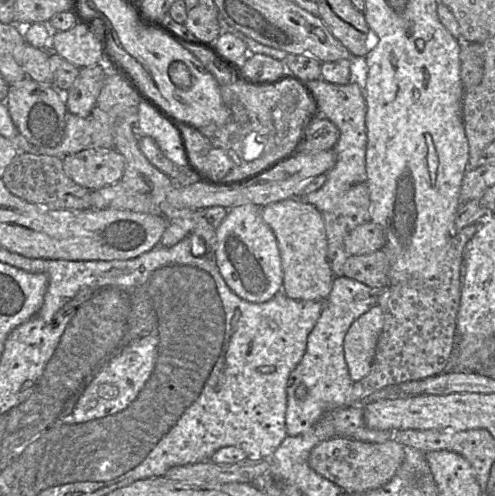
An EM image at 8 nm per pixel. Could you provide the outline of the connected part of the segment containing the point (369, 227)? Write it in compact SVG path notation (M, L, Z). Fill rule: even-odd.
M373 222L357 226L344 238L344 249L352 256L371 254L382 249L384 244L383 230Z

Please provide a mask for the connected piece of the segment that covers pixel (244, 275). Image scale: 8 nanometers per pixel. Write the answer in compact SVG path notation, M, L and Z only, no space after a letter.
M246 204L228 210L222 223L215 229L216 263L229 288L240 298L263 303L282 291L283 270L281 256L272 229L264 221L260 206Z

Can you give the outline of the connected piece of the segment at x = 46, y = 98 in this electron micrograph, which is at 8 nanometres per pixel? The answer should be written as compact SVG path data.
M30 77L9 86L5 104L15 127L30 144L54 148L62 142L67 113L63 94L53 85L38 83Z

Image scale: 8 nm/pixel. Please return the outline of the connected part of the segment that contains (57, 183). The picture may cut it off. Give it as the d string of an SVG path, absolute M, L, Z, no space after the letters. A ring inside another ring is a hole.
M18 153L11 164L6 168L2 181L10 193L32 204L50 210L87 210L91 208L90 192L74 183L64 172L63 159Z

